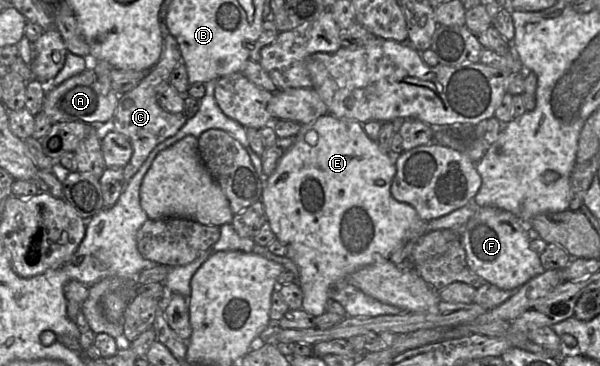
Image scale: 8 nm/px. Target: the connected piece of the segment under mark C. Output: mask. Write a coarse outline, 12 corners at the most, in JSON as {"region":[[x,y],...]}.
{"region":[[172,35],[157,64],[122,94],[109,124],[133,154],[127,183],[152,150],[187,122],[157,100],[182,62]]}

